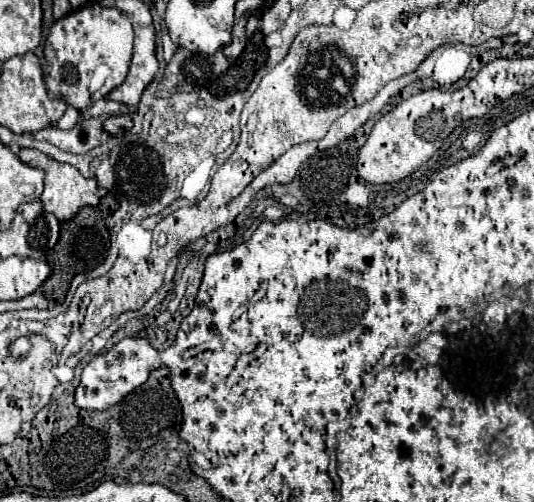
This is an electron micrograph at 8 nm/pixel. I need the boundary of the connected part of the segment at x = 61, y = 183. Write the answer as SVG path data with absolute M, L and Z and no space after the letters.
M21 148L17 156L23 164L29 164L33 168L43 168L45 190L41 194L41 202L43 202L45 212L55 214L59 222L73 218L79 212L79 208L83 208L83 206L97 206L99 204L95 178L83 178L83 174L77 168L73 168L71 164L59 164L57 160L51 160L49 156L43 156L43 152L35 152L33 148Z

